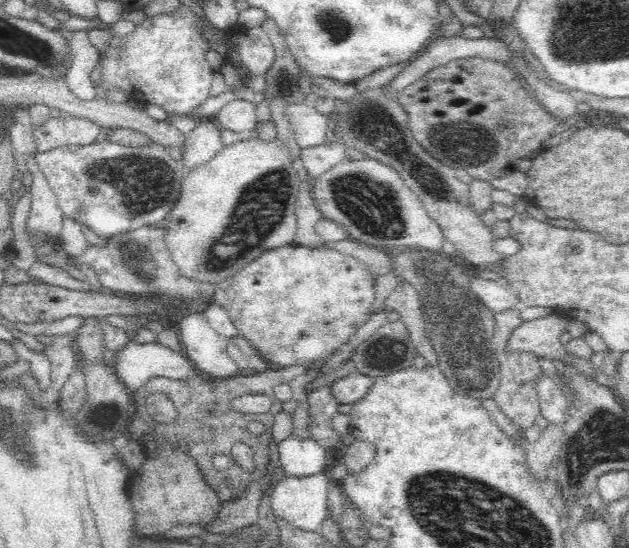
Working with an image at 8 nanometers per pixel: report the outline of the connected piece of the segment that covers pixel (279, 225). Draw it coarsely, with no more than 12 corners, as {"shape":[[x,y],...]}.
{"shape":[[224,145],[166,227],[178,271],[232,277],[296,239],[300,159]]}

